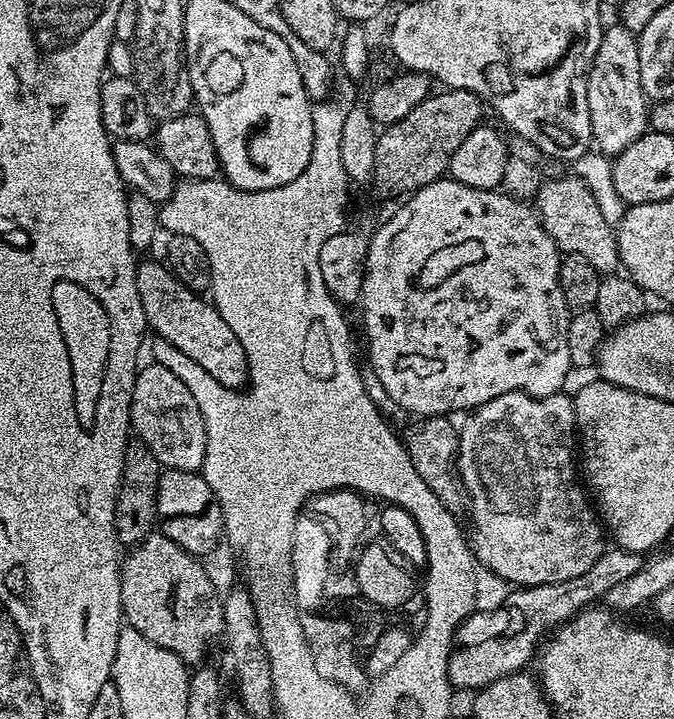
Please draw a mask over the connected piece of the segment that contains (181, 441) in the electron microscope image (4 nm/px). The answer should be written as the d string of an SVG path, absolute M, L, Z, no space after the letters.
M155 362L147 364L136 373L131 395L131 431L154 454L161 467L199 471L205 460L206 426L198 402L170 370Z

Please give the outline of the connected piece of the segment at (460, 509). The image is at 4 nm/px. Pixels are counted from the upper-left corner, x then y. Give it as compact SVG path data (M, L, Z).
M426 416L409 423L403 429L402 439L404 448L410 454L410 462L414 462L414 470L422 474L426 486L438 494L438 502L446 506L453 516L460 518L469 511L470 497L464 490L464 483L460 481L460 474L456 470L456 453L460 450L460 433L457 425L451 424L448 416Z

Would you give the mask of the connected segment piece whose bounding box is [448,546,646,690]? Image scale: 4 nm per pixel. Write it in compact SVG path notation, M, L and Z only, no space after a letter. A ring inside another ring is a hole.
M612 546L601 554L590 570L576 578L548 585L539 584L533 588L520 586L512 590L497 608L481 607L473 610L456 630L455 647L448 657L449 685L456 690L479 690L490 686L490 682L498 678L525 671L531 660L533 663L542 641L549 633L573 620L585 608L603 601L606 590L623 582L625 578L638 574L645 563L645 557L641 553Z

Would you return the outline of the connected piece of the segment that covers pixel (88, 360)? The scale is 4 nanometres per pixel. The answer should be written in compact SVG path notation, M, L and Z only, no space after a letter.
M60 280L52 287L52 305L62 330L62 342L66 342L66 354L70 354L70 370L74 386L74 414L83 428L91 430L96 425L98 398L102 394L102 382L106 374L106 358L110 354L110 322L102 302L90 294L78 282Z

